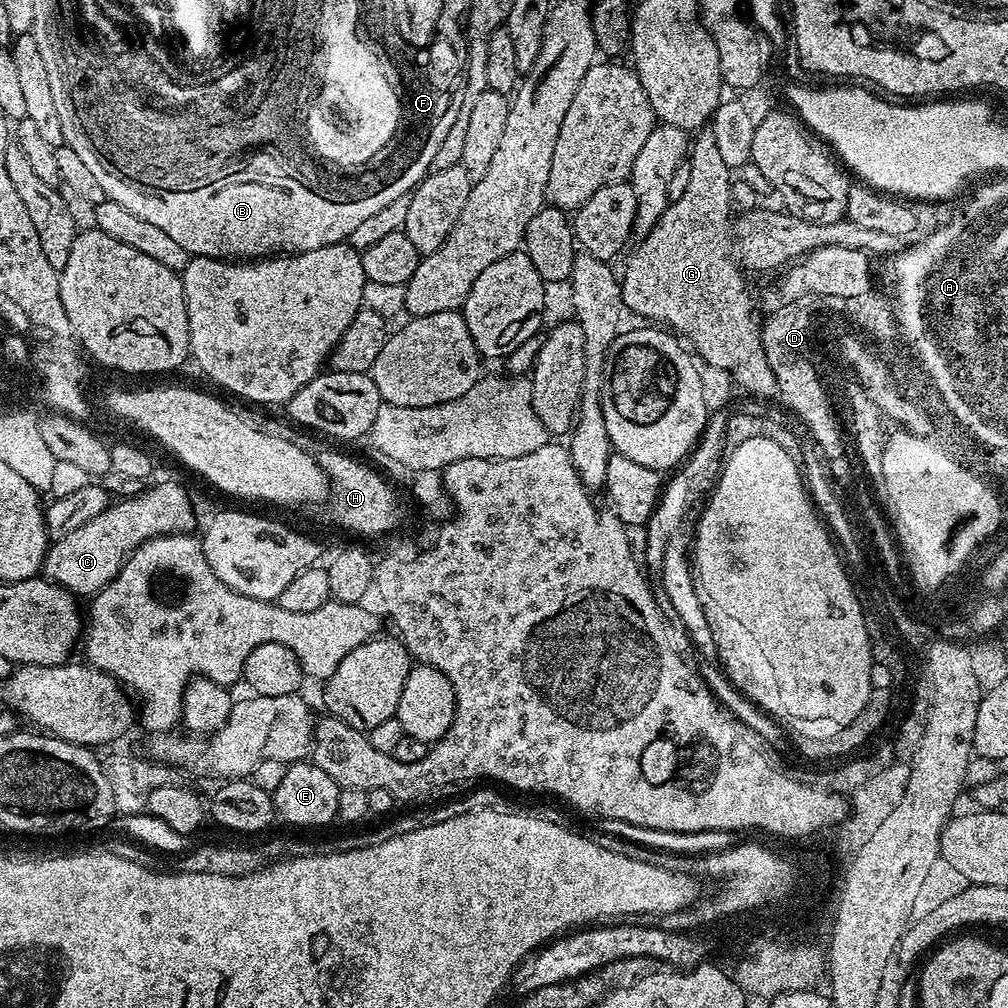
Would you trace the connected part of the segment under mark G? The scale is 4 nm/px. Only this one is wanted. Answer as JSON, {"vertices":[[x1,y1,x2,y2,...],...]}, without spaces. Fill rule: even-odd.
{"vertices":[[710,130,695,133,686,162,690,166,690,183,686,185,682,198,671,201,662,218,658,218,654,230,637,243,640,245,633,250,624,268,624,276,622,272,619,277,625,309,631,315,633,312,636,316,645,316,648,319,645,321,667,326,691,345,695,355,709,369,719,368,731,374,737,385,740,383,742,387,749,388,754,395,776,396,774,372,768,365,761,340,762,320,756,317,756,304,748,289,749,277,734,255,733,169,722,162,718,142,714,142,714,134]]}

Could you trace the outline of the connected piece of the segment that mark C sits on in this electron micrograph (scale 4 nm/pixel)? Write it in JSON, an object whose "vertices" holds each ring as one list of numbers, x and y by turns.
{"vertices":[[168,480,153,488,145,487,136,496,109,503,108,508,102,510,98,518,90,518,86,526,78,526,78,530,51,541,42,572,47,579,62,585,77,597,91,598,114,579,118,570,122,570,135,548,159,536,191,533,195,524,192,500,182,485]]}

